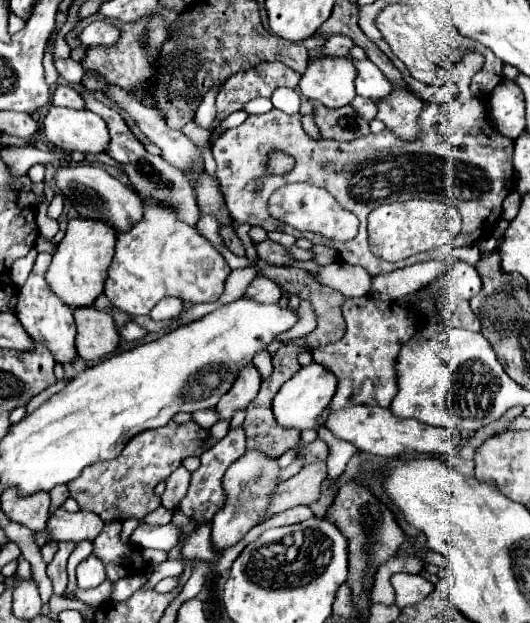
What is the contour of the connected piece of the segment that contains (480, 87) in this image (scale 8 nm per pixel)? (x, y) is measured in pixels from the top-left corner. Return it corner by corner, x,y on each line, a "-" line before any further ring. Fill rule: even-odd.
480,44
480,52
486,60
484,60
484,66
480,72
476,72
472,76
472,84
470,84
470,90
476,98
486,98
490,96
490,92
500,84
502,80
502,60
496,58
486,46

